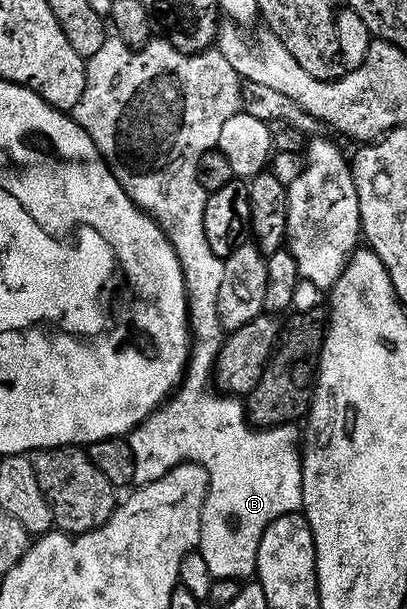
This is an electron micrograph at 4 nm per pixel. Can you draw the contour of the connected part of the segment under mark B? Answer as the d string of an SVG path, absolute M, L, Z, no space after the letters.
M112 36L109 37L106 44L102 44L102 49L98 51L98 56L87 59L86 65L88 67L88 87L86 88L86 92L82 92L82 100L78 100L74 111L76 123L90 136L90 140L94 140L100 157L107 162L108 167L114 172L118 184L122 184L122 188L128 193L130 200L135 206L140 207L145 214L152 215L157 224L163 228L164 235L170 240L178 256L178 260L182 264L182 272L184 273L184 279L188 288L188 321L192 328L192 356L188 359L188 373L185 374L184 381L180 383L180 388L176 391L175 395L169 398L160 409L155 410L130 435L132 451L134 452L134 464L136 465L134 468L134 483L137 487L149 486L152 482L162 480L170 471L178 468L184 462L196 462L200 466L204 466L208 473L208 499L204 505L202 536L200 537L198 551L205 558L206 565L210 568L214 579L235 578L237 580L248 580L256 573L258 548L260 547L260 541L266 532L266 528L270 528L270 524L274 524L274 520L278 520L282 516L299 514L303 511L304 459L302 457L302 434L301 431L300 434L296 431L297 427L295 425L253 428L248 420L245 403L239 397L219 396L220 398L212 398L216 361L222 352L226 337L226 331L222 324L222 316L218 316L218 295L222 292L222 279L226 276L226 268L224 267L225 259L219 258L214 252L214 248L210 248L210 240L206 240L204 213L206 212L206 204L208 203L208 193L202 188L202 184L198 184L198 160L202 160L202 156L206 156L206 152L219 147L222 128L226 125L226 120L232 119L235 114L243 111L244 82L240 74L234 72L234 68L230 68L230 60L226 60L226 56L222 56L219 52L184 54L178 48L174 48L171 41L168 40L164 40L164 42L153 40L143 48L133 48L127 46L125 42L121 42L119 38Z

